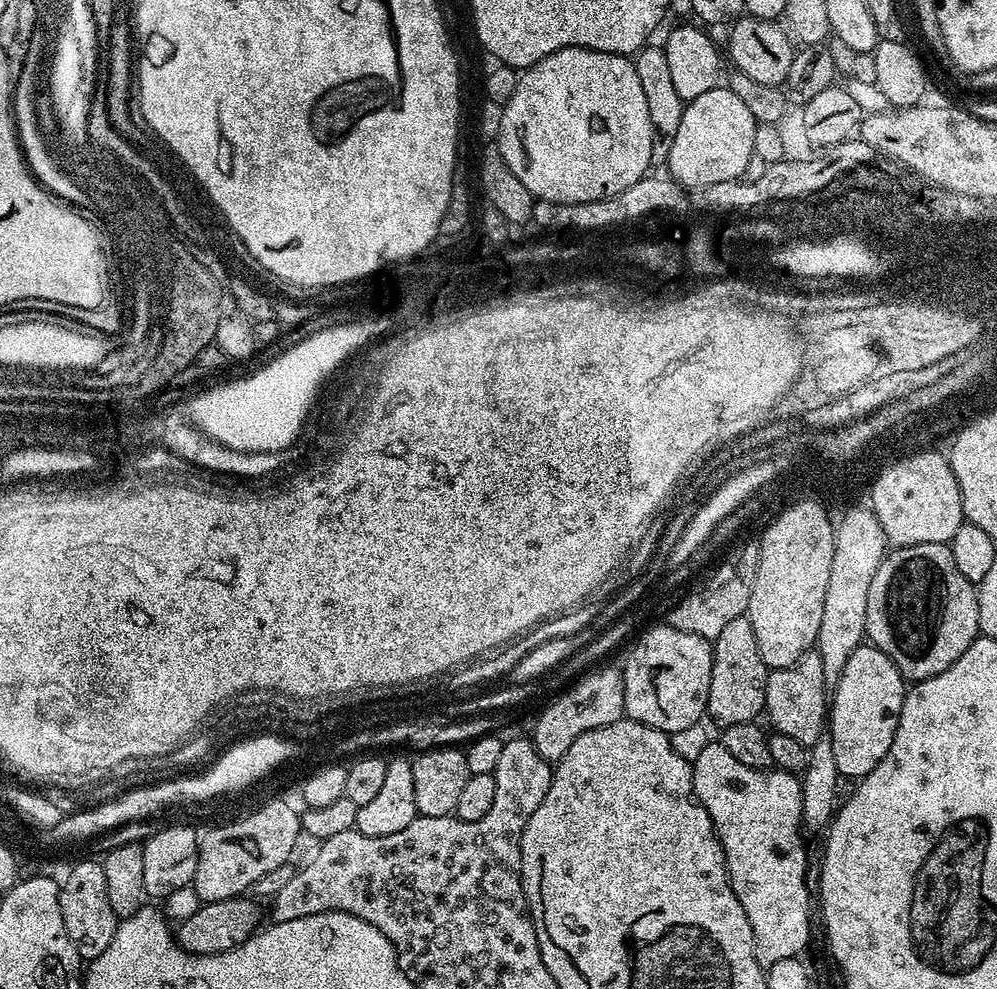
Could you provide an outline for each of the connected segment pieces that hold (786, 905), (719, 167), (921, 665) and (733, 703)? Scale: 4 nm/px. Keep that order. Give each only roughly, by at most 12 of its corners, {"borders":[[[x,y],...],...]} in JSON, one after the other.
{"borders":[[[691,765],[760,967],[812,934],[801,777]],[[718,86],[687,101],[666,161],[699,190],[754,160],[754,114]],[[948,544],[893,547],[866,636],[904,676],[942,674],[981,635]],[[747,615],[712,644],[707,719],[764,712],[769,671]]]}

